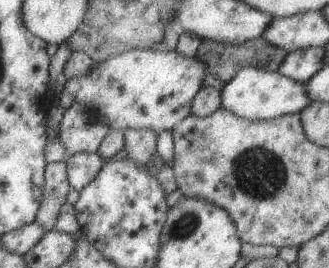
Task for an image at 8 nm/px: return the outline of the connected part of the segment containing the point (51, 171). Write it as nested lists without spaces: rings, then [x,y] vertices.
[[[66,158],[56,163],[48,163],[45,169],[43,200],[37,213],[36,222],[46,231],[55,229],[62,204],[72,190],[67,176]]]

